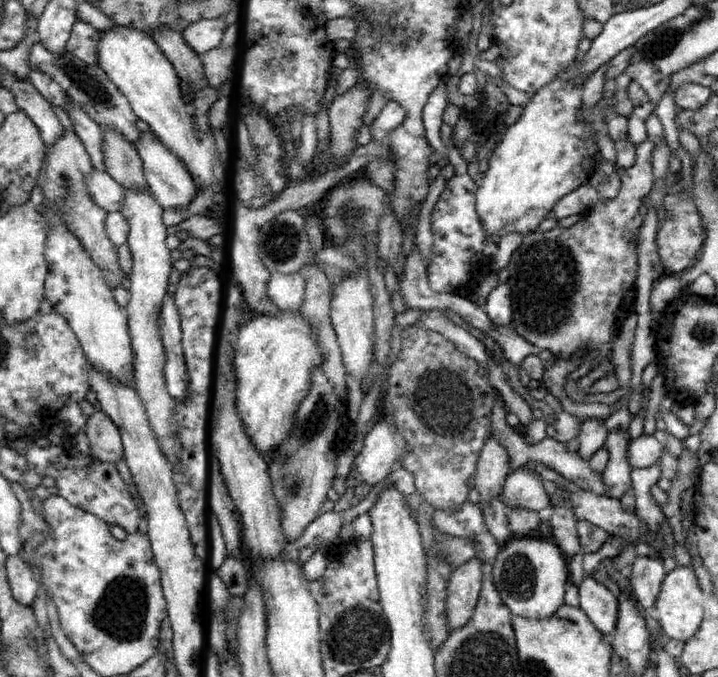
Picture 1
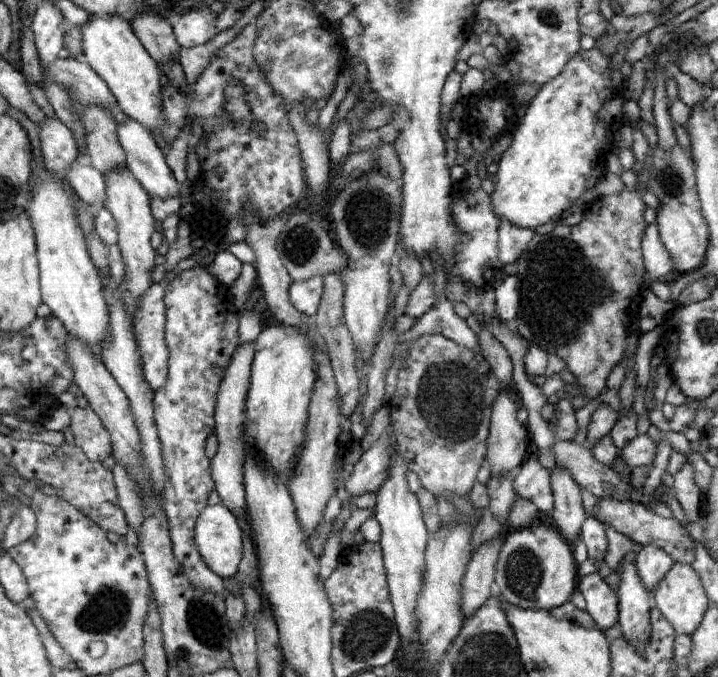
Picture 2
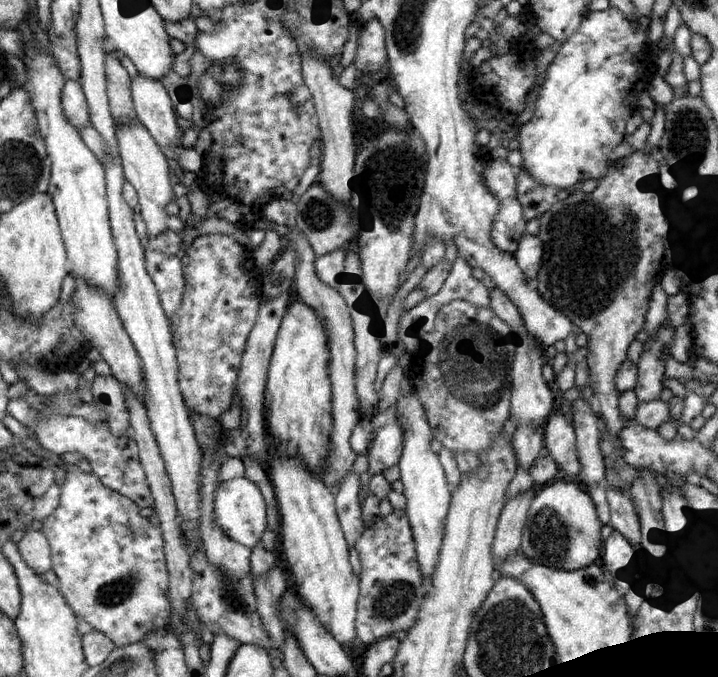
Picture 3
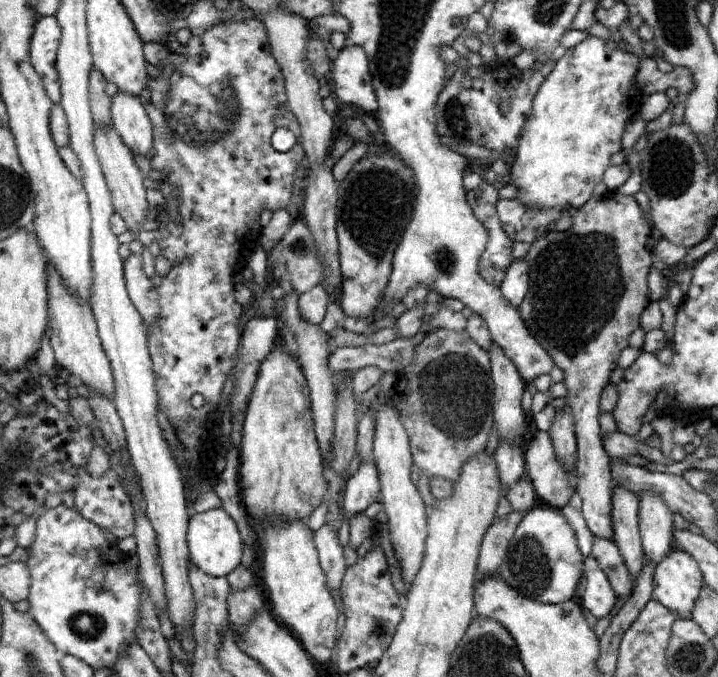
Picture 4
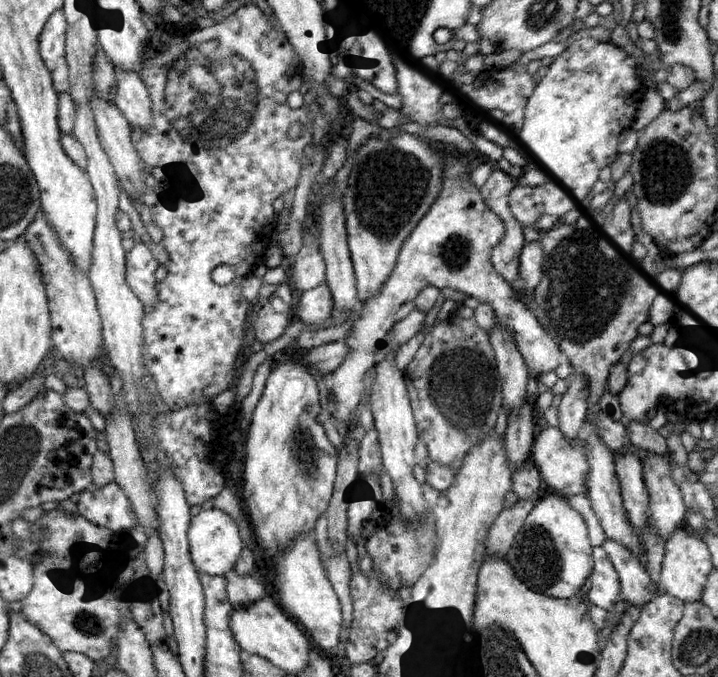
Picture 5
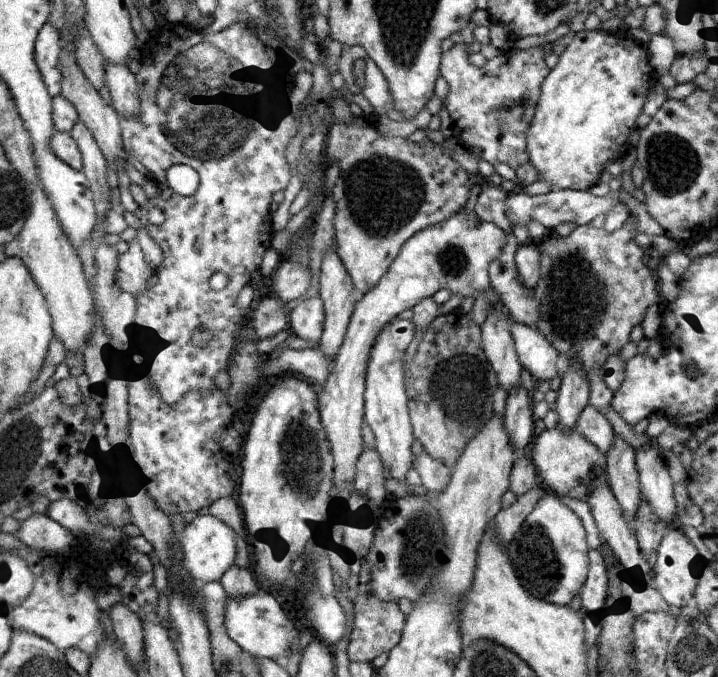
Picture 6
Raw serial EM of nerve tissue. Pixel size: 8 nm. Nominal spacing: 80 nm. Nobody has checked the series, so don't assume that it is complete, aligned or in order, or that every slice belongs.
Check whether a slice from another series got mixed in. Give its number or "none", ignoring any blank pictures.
none

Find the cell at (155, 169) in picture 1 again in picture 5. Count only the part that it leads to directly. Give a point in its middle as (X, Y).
(133, 98)

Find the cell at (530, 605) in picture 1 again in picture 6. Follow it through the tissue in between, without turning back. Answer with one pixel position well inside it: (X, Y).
(550, 553)

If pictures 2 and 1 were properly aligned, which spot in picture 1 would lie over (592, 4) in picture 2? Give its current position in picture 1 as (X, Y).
(588, 4)

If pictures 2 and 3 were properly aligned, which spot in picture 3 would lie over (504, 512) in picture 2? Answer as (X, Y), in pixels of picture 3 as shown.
(526, 478)

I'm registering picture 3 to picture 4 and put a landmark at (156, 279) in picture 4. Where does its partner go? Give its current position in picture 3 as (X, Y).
(175, 249)

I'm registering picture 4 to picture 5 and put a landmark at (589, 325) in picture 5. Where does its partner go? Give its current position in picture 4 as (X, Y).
(581, 333)

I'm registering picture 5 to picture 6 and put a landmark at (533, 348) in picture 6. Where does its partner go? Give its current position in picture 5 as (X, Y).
(539, 342)

